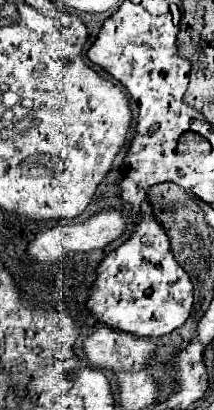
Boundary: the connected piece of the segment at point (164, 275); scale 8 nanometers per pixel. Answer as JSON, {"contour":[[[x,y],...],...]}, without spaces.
{"contour":[[[152,216],[148,222],[136,222],[132,236],[98,262],[86,310],[100,322],[136,336],[164,336],[186,322],[192,310],[192,282],[174,260],[170,240]]]}

